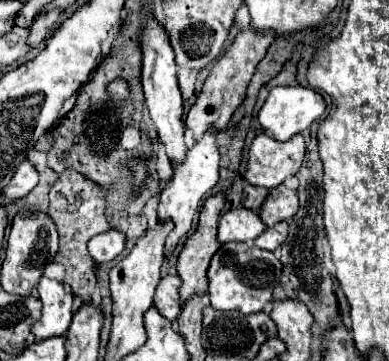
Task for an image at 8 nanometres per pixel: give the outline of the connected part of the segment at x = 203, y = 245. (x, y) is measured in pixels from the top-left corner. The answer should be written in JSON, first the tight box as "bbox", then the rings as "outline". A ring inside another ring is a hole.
{"bbox":[177,194,225,306],"outline":[[[215,194],[209,200],[205,200],[203,210],[199,214],[199,224],[197,230],[185,240],[185,246],[181,250],[181,254],[177,256],[177,274],[181,278],[181,302],[183,306],[197,294],[205,294],[207,292],[207,268],[211,262],[211,256],[217,252],[217,248],[221,246],[217,240],[217,224],[219,224],[219,216],[225,204],[225,194]]]}

